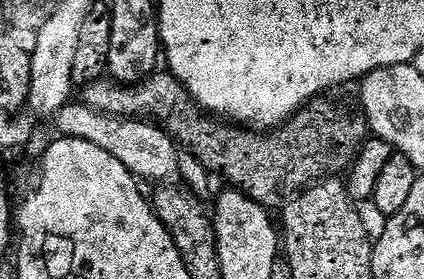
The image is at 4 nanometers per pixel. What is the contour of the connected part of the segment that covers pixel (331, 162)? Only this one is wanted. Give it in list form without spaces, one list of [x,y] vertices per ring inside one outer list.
[[[165,69],[158,70],[141,83],[132,85],[106,77],[94,83],[84,84],[83,91],[85,91],[83,102],[87,107],[94,107],[97,111],[108,115],[122,115],[125,119],[142,118],[156,123],[173,138],[180,150],[193,154],[207,169],[221,175],[226,184],[244,192],[260,207],[266,209],[284,208],[285,204],[314,183],[348,172],[365,140],[371,135],[369,121],[360,110],[348,111],[347,108],[325,99],[329,97],[310,99],[304,107],[300,107],[288,121],[276,129],[250,129],[248,126],[226,121],[200,107],[186,87]]]

